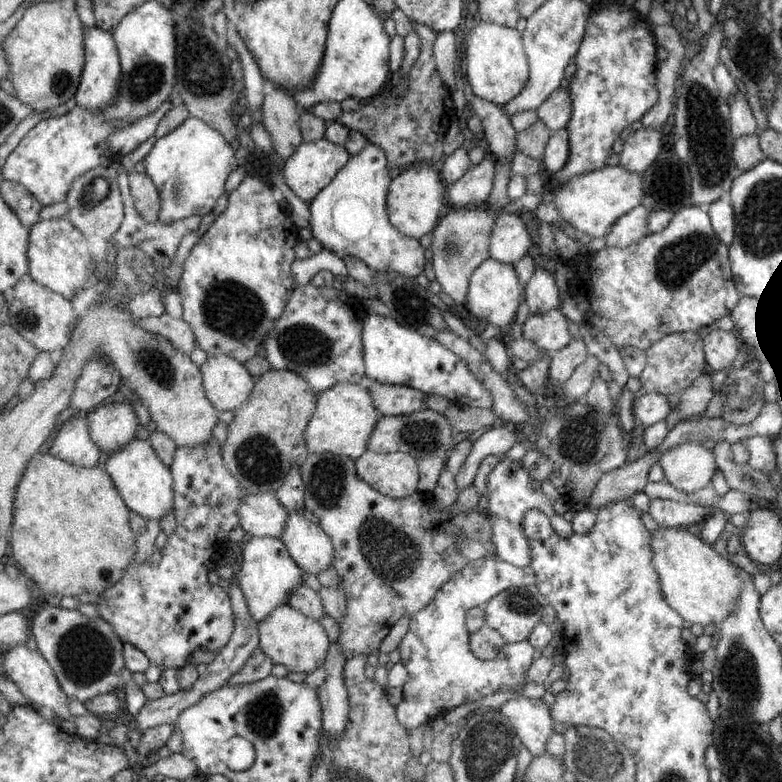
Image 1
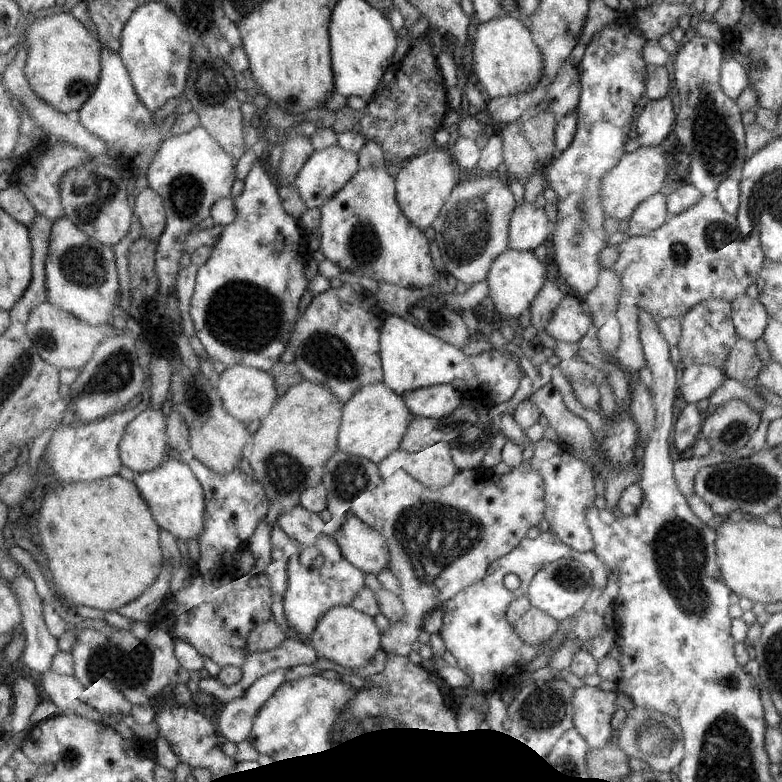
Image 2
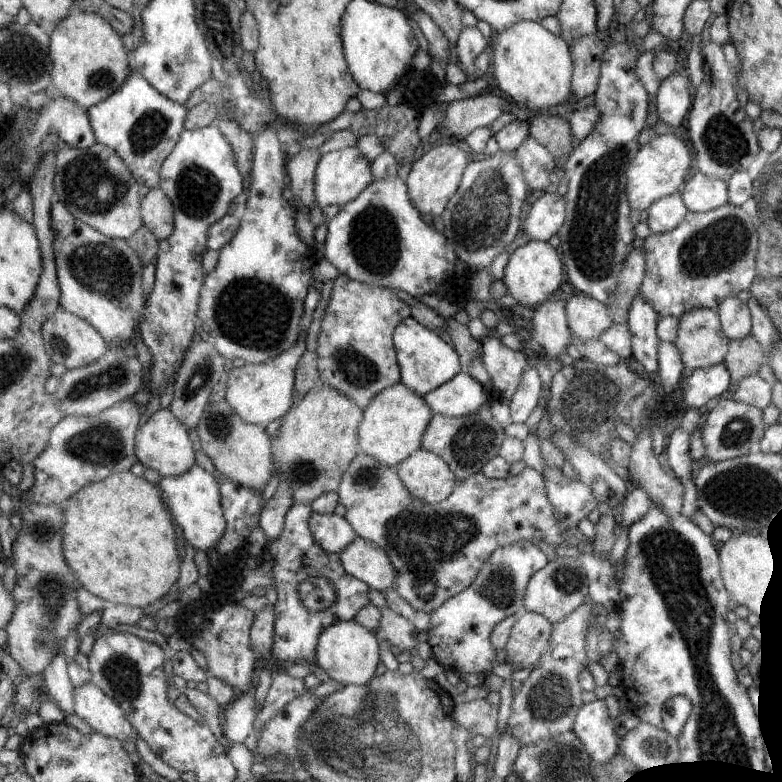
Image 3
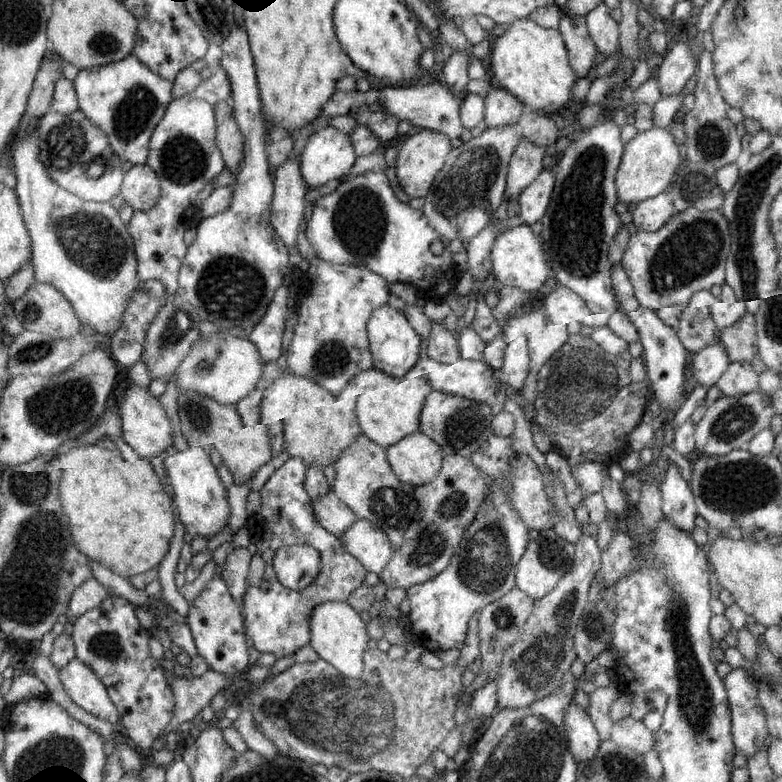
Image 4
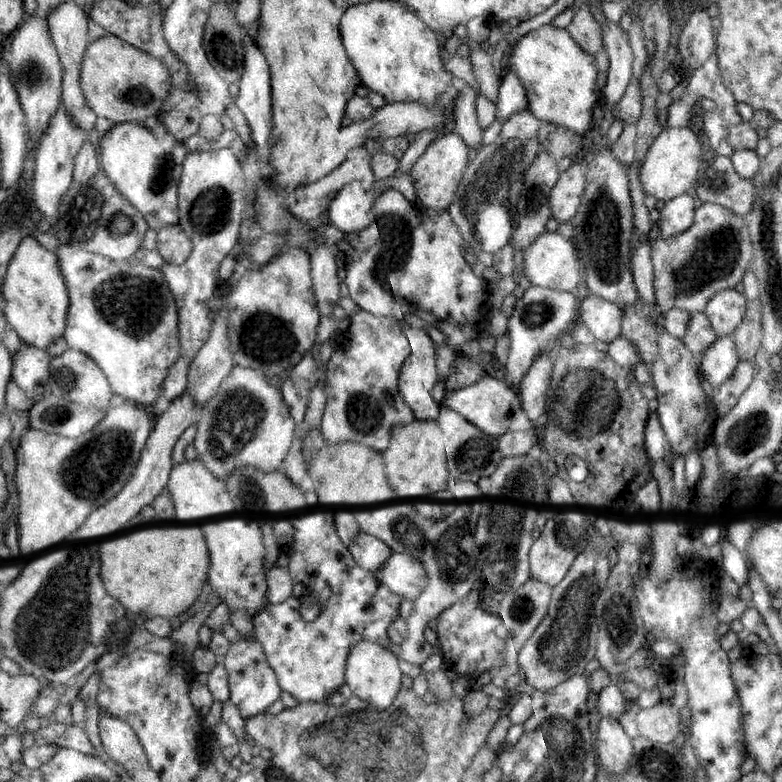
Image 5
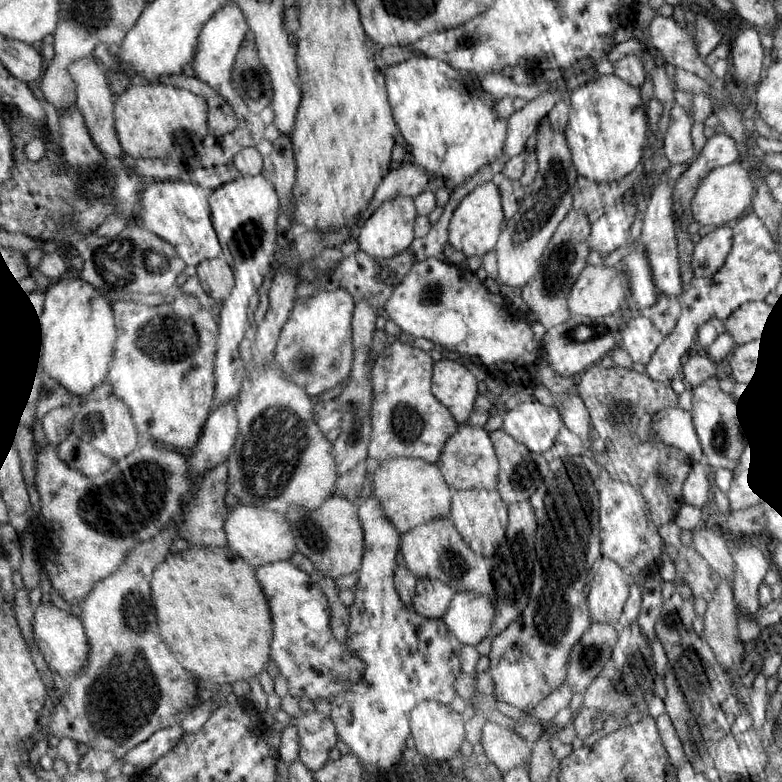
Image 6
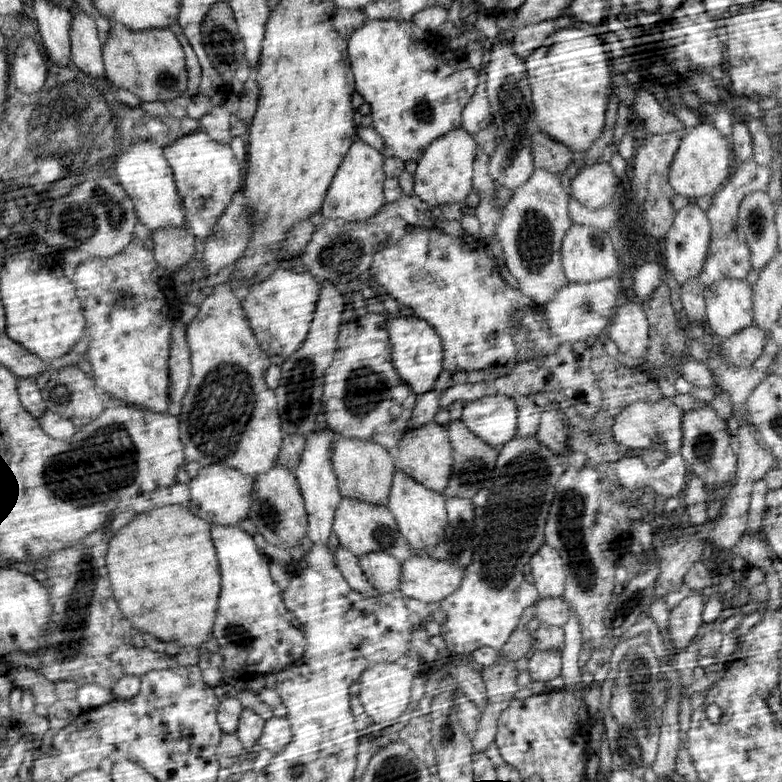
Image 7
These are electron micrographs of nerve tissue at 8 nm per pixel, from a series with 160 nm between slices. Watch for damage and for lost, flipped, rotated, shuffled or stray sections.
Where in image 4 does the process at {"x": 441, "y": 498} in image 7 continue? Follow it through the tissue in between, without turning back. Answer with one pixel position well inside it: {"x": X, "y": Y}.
{"x": 417, "y": 460}

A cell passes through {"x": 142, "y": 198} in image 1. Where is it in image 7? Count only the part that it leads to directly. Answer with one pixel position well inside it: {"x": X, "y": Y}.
{"x": 175, "y": 248}

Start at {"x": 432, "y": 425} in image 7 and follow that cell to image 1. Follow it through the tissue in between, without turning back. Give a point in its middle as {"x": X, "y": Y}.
{"x": 346, "y": 416}

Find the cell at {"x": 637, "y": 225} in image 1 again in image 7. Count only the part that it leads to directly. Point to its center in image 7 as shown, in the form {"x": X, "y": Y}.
{"x": 687, "y": 243}

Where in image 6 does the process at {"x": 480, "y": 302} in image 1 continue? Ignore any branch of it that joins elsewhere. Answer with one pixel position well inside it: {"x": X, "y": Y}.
{"x": 598, "y": 293}

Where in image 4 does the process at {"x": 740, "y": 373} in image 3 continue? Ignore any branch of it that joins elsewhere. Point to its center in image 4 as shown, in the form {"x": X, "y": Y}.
{"x": 740, "y": 342}

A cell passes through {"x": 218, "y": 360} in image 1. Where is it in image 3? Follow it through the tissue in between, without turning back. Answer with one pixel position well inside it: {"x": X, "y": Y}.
{"x": 260, "y": 392}

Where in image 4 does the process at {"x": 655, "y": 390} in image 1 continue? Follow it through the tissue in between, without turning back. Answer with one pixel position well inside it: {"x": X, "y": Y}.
{"x": 695, "y": 328}

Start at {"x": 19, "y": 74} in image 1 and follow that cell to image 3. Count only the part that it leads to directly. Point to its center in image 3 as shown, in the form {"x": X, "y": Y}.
{"x": 90, "y": 60}

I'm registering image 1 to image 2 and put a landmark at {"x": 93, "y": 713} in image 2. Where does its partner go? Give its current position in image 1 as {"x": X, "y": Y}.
{"x": 47, "y": 718}

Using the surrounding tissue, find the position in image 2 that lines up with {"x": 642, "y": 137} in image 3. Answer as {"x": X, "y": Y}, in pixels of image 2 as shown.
{"x": 633, "y": 143}

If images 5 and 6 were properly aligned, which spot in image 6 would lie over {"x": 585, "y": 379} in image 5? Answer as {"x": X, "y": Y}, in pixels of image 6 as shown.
{"x": 617, "y": 391}

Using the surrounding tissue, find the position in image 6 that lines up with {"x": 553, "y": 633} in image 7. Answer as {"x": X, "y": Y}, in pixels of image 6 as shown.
{"x": 612, "y": 664}

